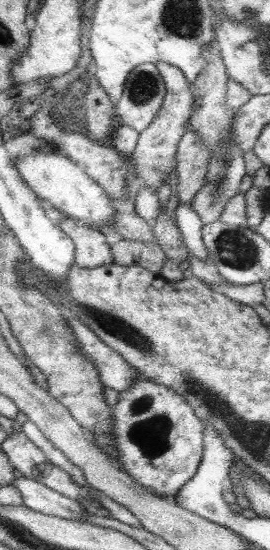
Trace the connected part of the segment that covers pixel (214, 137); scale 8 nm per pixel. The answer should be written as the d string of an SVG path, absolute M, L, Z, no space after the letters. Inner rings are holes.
M215 38L207 51L203 52L203 57L207 63L202 67L197 80L193 82L194 96L199 96L200 105L193 110L189 120L192 131L198 131L202 135L204 145L212 151L205 185L202 185L200 192L194 196L192 201L192 209L200 215L204 225L220 219L224 207L238 195L240 183L246 174L243 154L240 152L240 148L234 144L234 134L232 134L235 112L227 109L225 105L229 76L225 72L225 64L220 56Z

